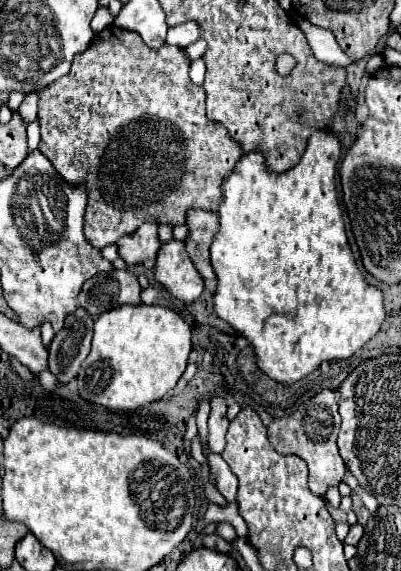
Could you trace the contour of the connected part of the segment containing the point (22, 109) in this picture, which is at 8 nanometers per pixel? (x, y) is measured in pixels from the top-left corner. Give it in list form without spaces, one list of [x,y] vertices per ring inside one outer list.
[[[29,92],[25,96],[25,100],[19,106],[19,114],[25,122],[33,122],[37,118],[37,102],[39,102],[39,94],[37,92]]]

